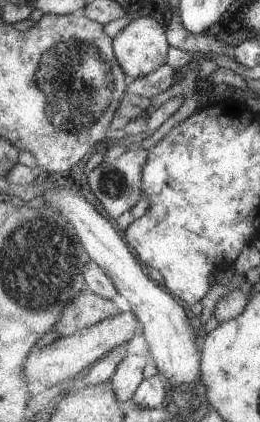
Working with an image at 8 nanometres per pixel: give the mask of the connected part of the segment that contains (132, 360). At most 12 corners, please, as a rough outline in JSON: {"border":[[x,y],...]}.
{"border":[[128,354],[111,377],[120,401],[133,399],[151,358]]}

